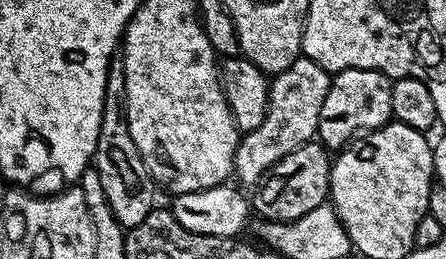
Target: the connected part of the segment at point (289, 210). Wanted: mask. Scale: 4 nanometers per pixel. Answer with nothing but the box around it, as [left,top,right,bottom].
[251,142,333,224]

